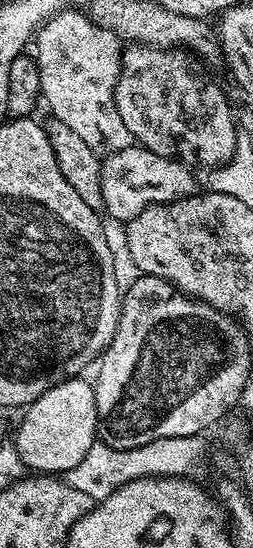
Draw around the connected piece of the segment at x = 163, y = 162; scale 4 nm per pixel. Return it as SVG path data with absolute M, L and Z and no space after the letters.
M131 143L119 153L111 153L102 162L100 171L100 191L104 191L102 209L107 218L115 217L119 223L132 220L149 205L163 205L169 201L179 201L182 197L191 197L196 192L191 166L175 161L173 157L156 155Z

